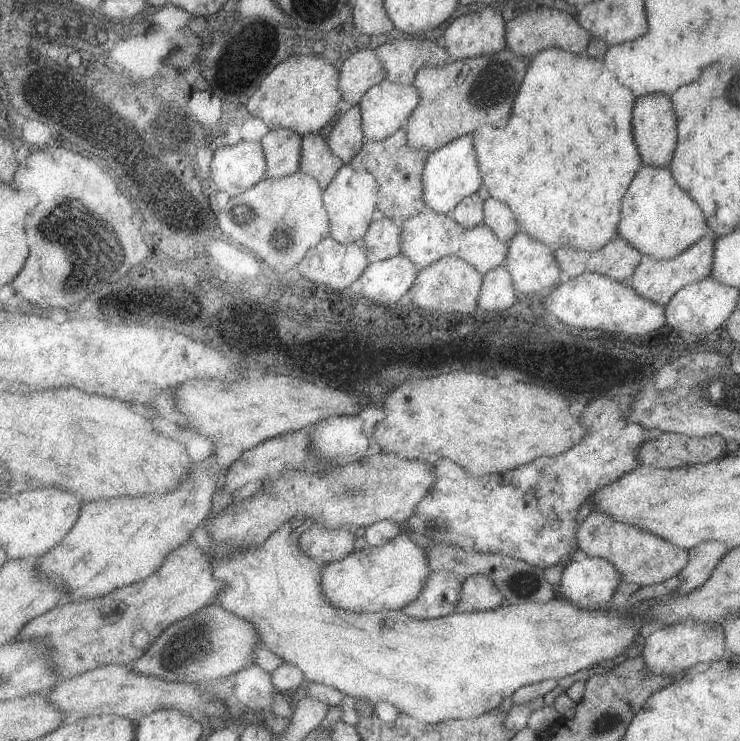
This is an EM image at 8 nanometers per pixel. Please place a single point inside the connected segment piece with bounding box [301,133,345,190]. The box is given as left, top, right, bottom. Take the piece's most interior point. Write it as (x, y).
(318, 160)

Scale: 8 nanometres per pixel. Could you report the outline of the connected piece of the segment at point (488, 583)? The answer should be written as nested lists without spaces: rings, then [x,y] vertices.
[[[471,576],[462,586],[462,600],[456,613],[475,613],[499,609],[503,594],[487,576]]]

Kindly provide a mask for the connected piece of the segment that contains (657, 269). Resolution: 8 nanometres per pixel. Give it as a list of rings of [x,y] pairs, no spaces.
[[[708,230],[693,244],[675,256],[671,260],[651,258],[651,256],[641,255],[641,262],[635,268],[634,276],[630,279],[630,288],[639,293],[649,301],[661,305],[663,308],[668,304],[671,296],[675,295],[683,286],[701,281],[710,277],[713,257],[713,244],[715,244],[716,234]]]

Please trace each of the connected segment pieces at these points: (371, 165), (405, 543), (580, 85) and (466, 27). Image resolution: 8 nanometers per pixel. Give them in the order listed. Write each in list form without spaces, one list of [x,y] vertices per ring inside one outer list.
[[[401,129],[395,132],[393,136],[382,141],[369,141],[363,145],[362,151],[351,161],[351,165],[357,172],[370,172],[374,173],[375,180],[381,184],[381,200],[379,199],[379,208],[383,210],[385,216],[389,218],[395,218],[395,222],[401,222],[399,226],[402,226],[403,218],[411,218],[411,216],[417,216],[425,212],[427,204],[423,198],[423,170],[425,170],[425,164],[429,159],[430,152],[426,148],[423,150],[413,150],[407,144],[407,129]]]
[[[406,530],[382,547],[367,545],[364,549],[353,551],[343,560],[323,565],[321,586],[323,586],[323,594],[327,596],[327,600],[337,608],[357,613],[379,613],[383,610],[403,611],[421,596],[431,574],[433,570],[431,570],[427,552],[413,538],[410,538],[410,532]]]
[[[615,45],[608,47],[603,62],[586,54],[550,48],[530,58],[529,65],[529,74],[517,96],[515,112],[507,128],[482,126],[474,132],[483,186],[489,196],[511,206],[531,238],[554,249],[599,250],[618,236],[623,195],[642,165],[631,134],[631,108],[636,97],[647,94],[647,72],[619,72]]]
[[[491,6],[461,15],[446,29],[444,47],[455,61],[495,54],[507,47],[507,24]]]

